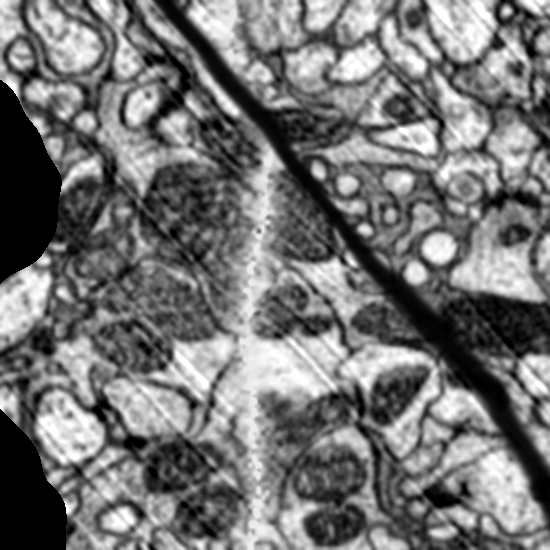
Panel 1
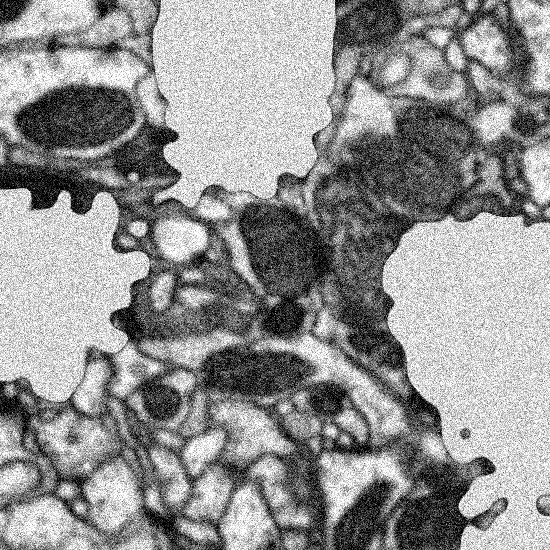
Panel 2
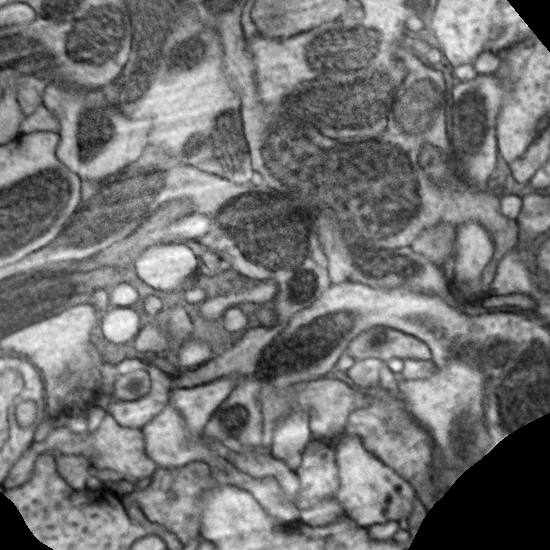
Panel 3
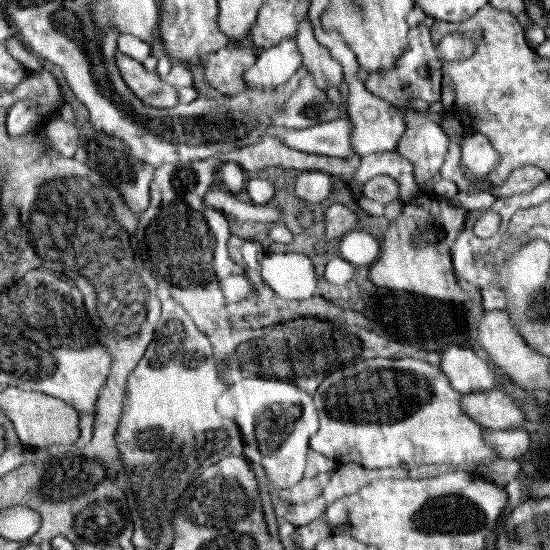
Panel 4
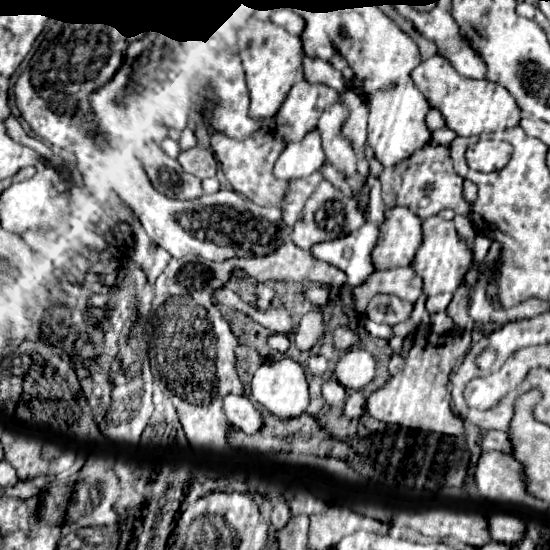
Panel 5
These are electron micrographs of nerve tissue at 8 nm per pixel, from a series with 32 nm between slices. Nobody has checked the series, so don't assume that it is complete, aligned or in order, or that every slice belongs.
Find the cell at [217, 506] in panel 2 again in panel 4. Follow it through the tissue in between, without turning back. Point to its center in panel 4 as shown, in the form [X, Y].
[279, 21]

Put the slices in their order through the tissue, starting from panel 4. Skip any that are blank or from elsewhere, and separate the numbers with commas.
4, 1, 3, 5, 2

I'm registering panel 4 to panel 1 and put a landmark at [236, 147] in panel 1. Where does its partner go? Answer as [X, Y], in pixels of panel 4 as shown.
[115, 158]

